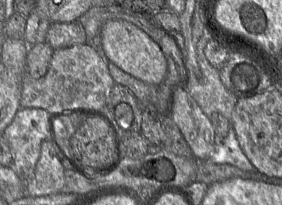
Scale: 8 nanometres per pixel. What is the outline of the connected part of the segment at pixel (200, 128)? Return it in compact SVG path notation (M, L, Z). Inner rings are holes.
M185 88L173 92L169 115L189 145L193 157L207 160L215 146L215 131L206 115Z

